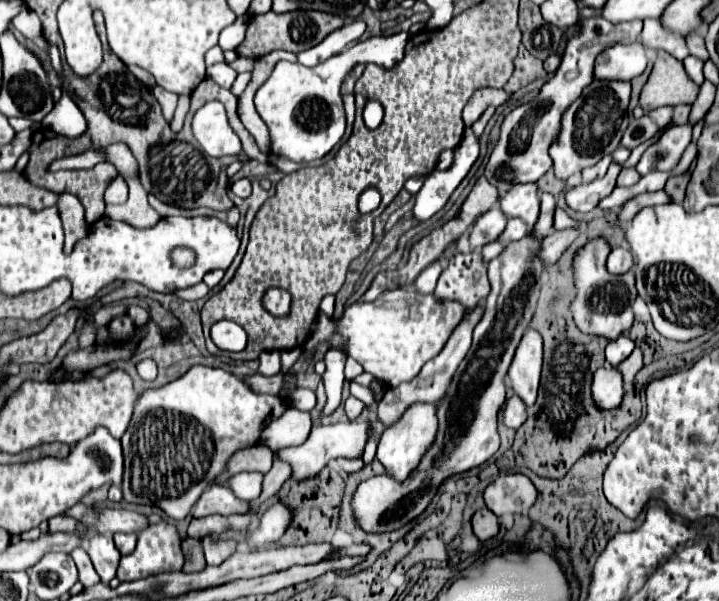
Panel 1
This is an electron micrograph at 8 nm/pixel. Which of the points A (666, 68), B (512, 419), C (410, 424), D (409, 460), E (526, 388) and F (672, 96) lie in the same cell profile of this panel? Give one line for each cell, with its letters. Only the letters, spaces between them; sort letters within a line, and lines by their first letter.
A F
B
C D
E

